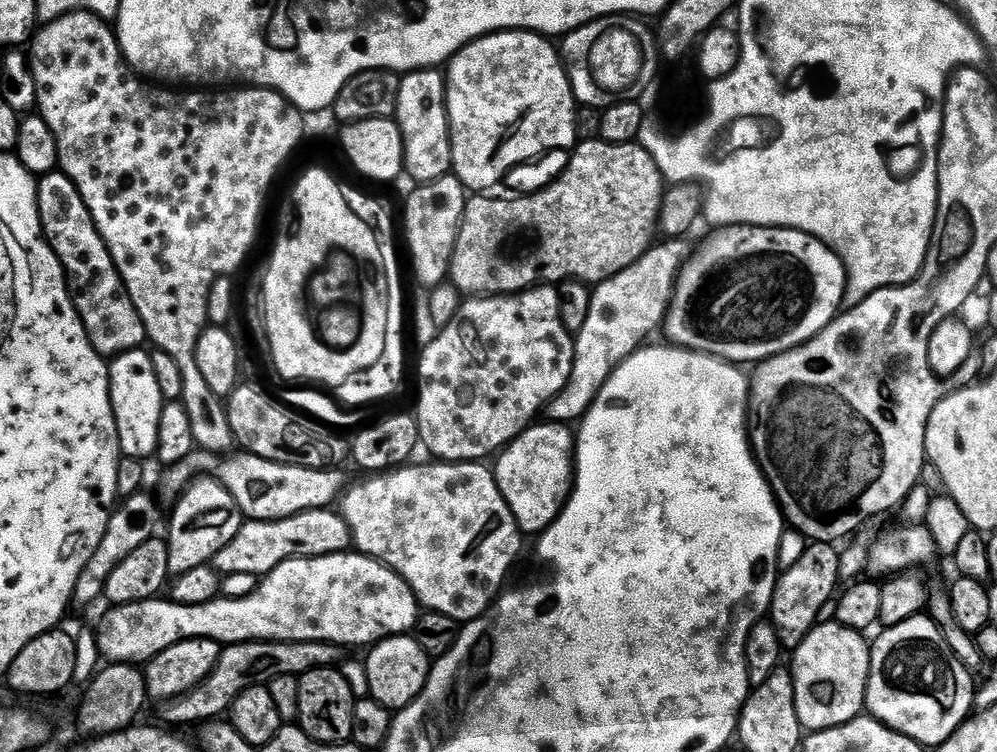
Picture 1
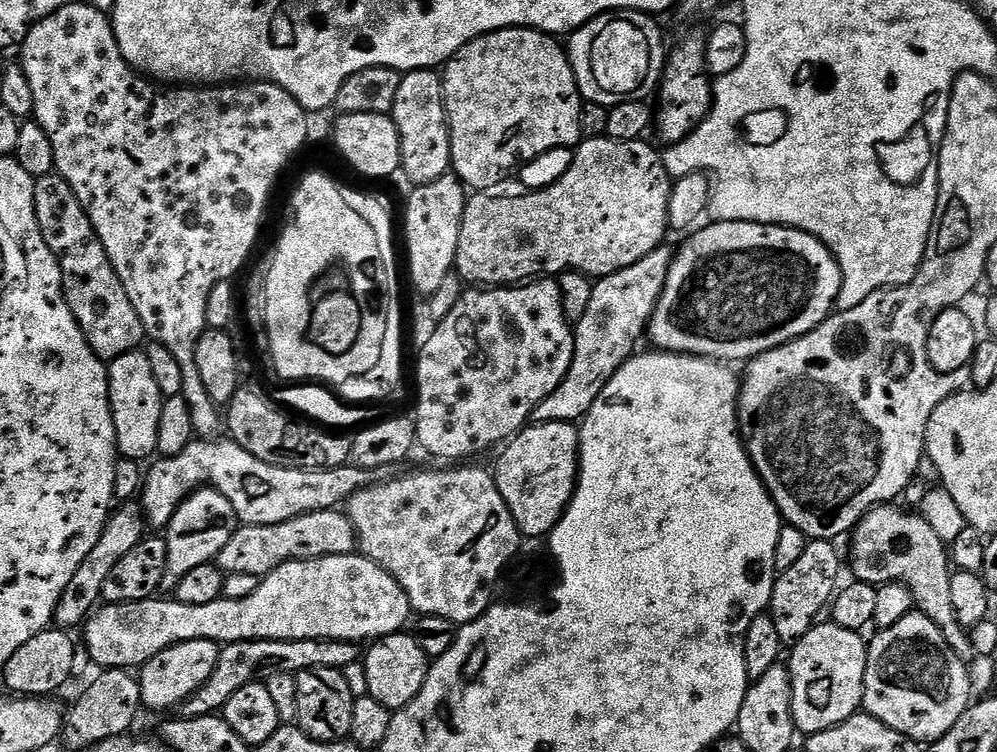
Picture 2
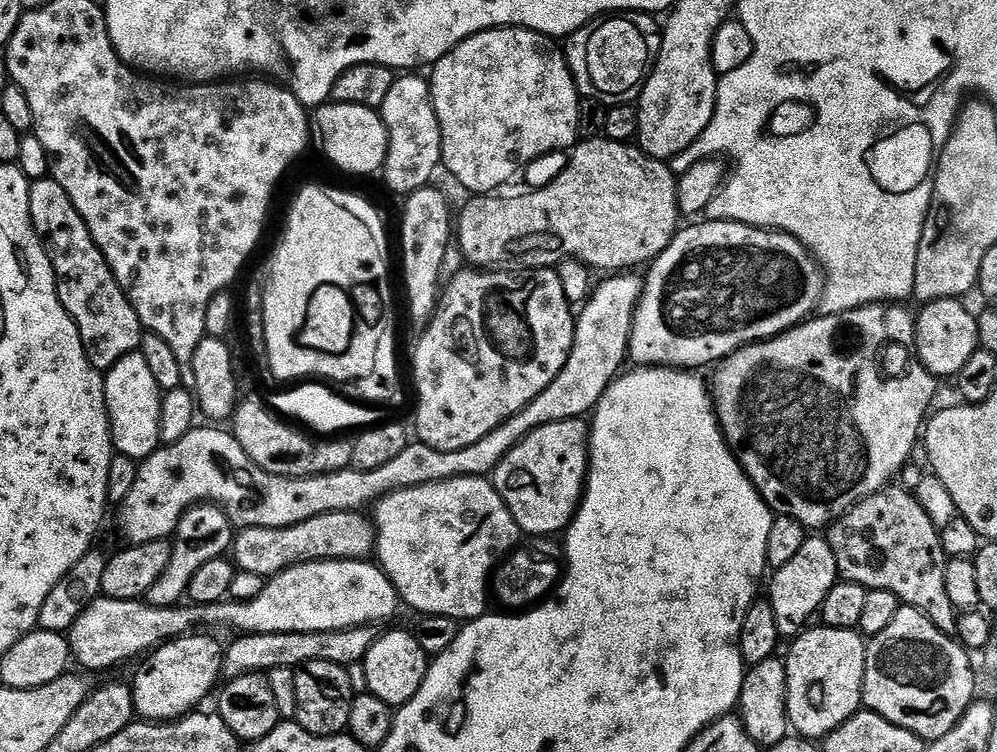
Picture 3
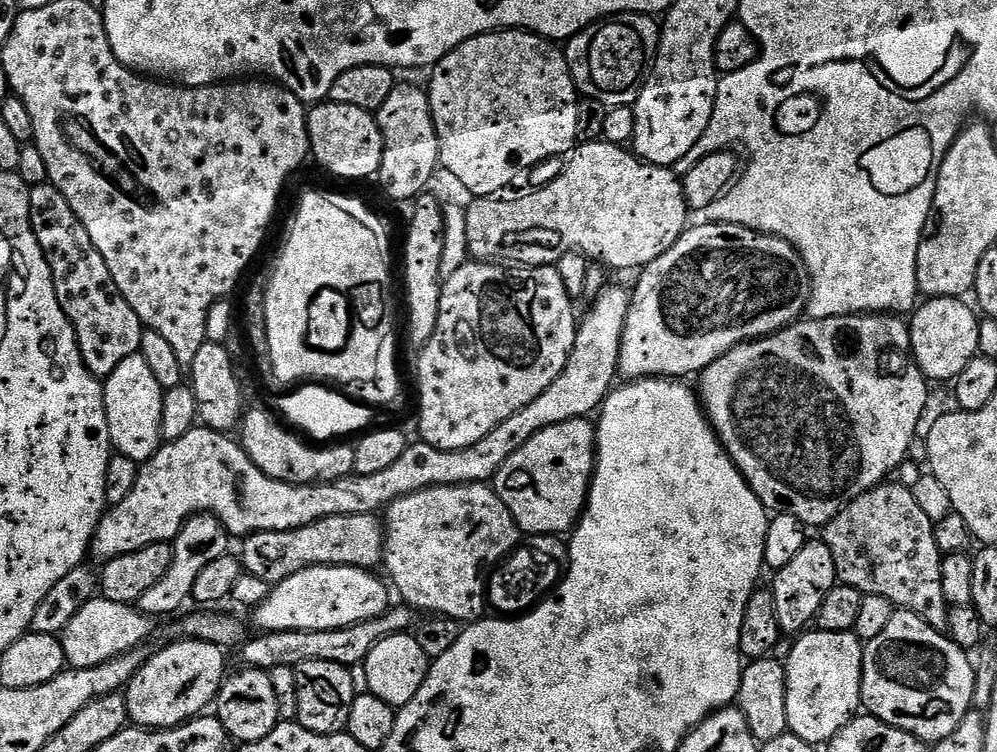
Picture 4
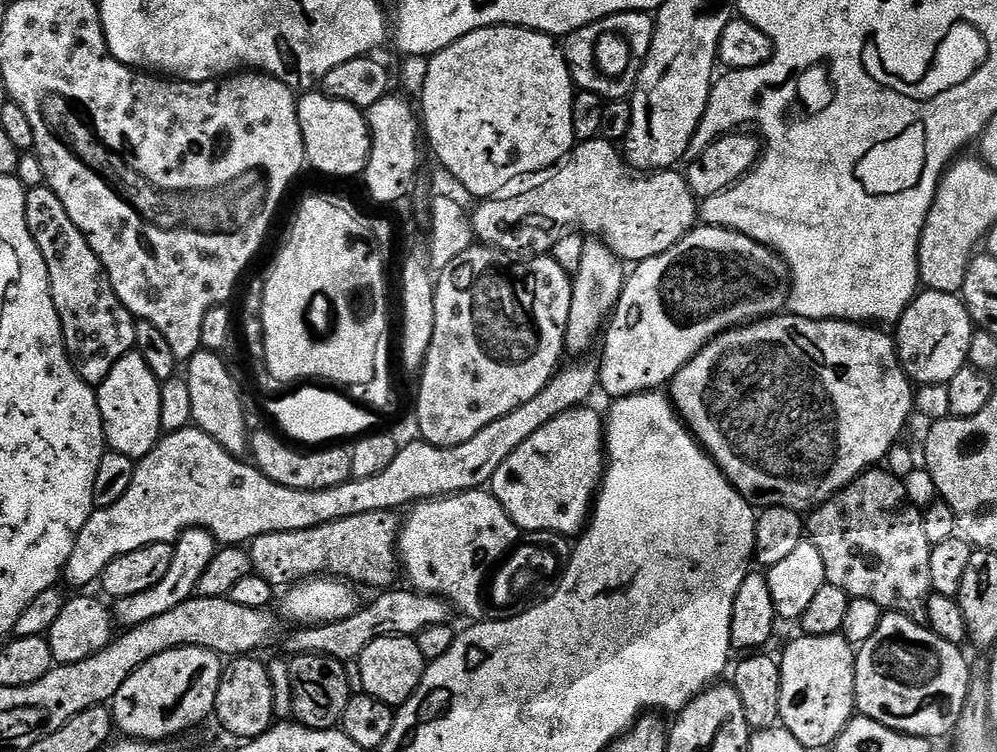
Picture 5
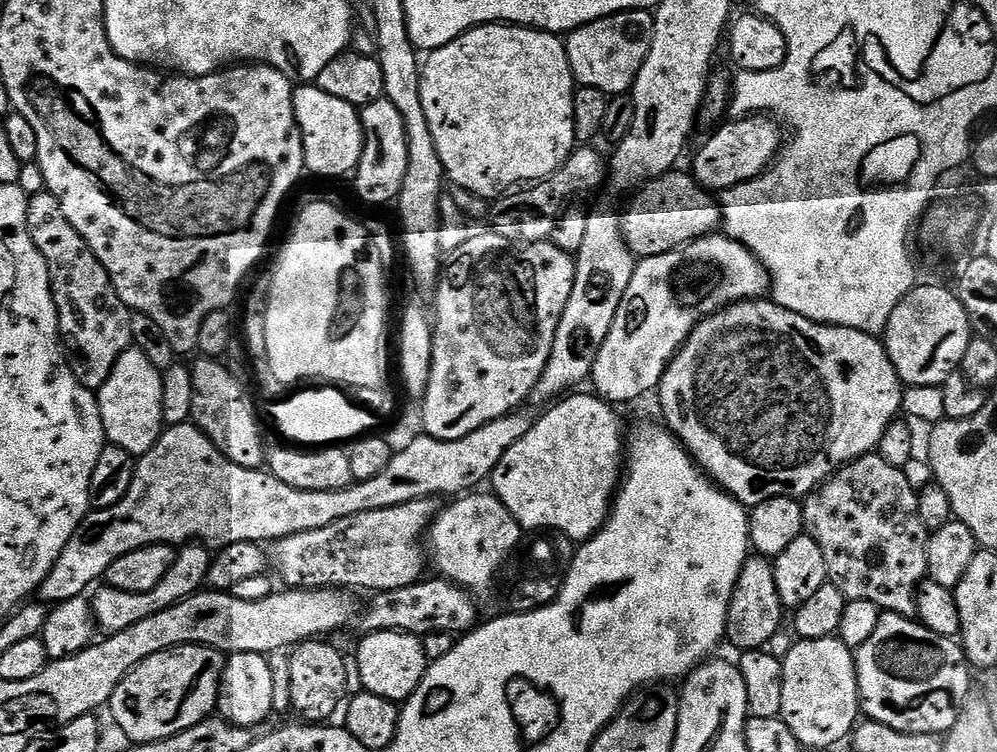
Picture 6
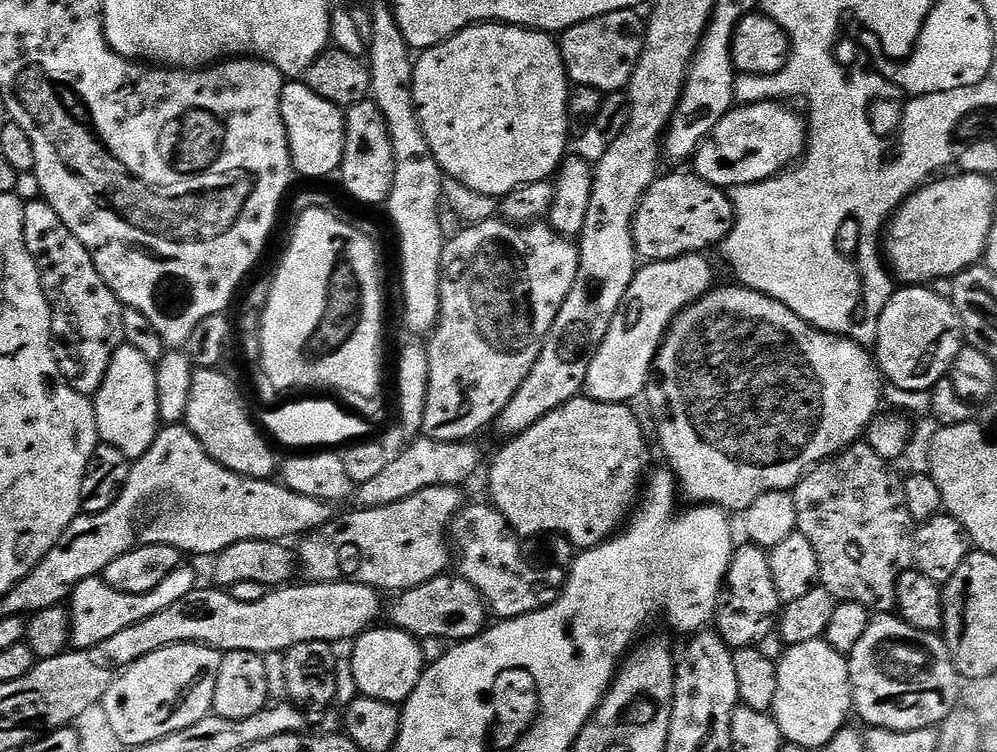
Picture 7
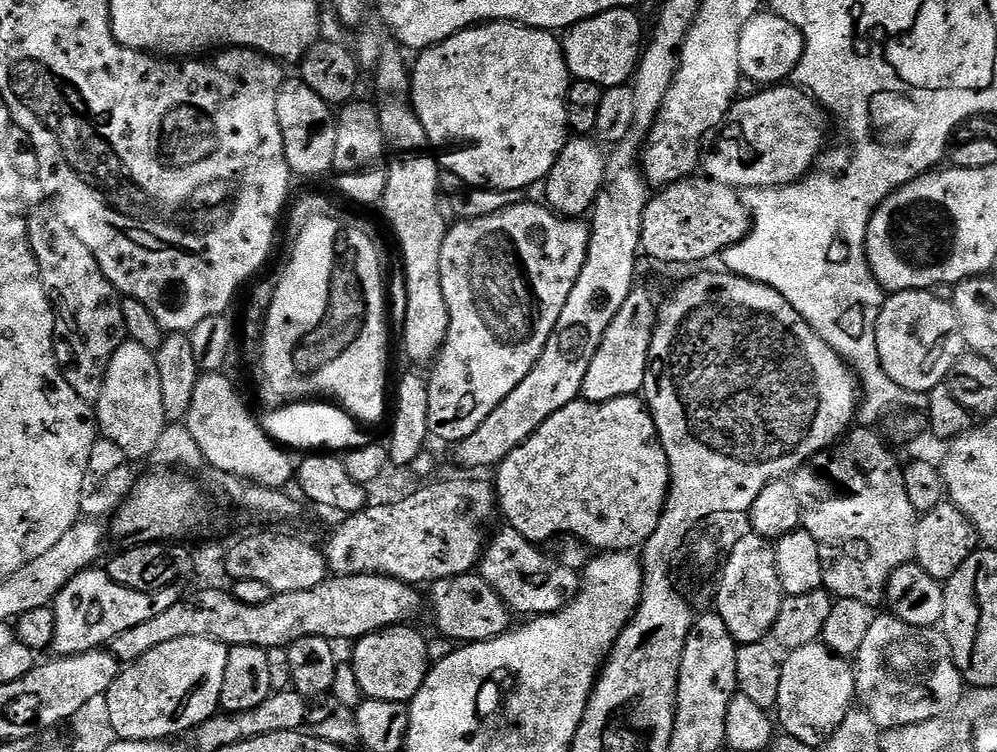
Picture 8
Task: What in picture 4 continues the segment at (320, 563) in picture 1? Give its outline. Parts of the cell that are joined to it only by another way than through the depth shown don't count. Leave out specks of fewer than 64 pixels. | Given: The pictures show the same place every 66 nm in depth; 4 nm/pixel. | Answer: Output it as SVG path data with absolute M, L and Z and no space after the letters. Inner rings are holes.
M316 565L314 568L307 568L306 570L298 570L298 574L290 574L290 578L286 578L281 584L275 585L269 591L268 597L263 600L261 604L257 604L254 609L254 615L256 615L256 624L261 633L265 632L285 632L286 630L338 630L339 628L345 628L346 626L354 626L358 622L366 622L370 618L375 616L381 616L384 612L387 612L390 607L390 601L388 601L388 592L390 596L390 588L383 579L382 581L376 577L375 571L367 568L351 568L350 566L322 566ZM93 598L70 618L70 622L59 633L60 645L64 647L64 658L68 668L93 668L102 662L110 662L115 656L141 647L152 632L153 617L141 612L139 607Z

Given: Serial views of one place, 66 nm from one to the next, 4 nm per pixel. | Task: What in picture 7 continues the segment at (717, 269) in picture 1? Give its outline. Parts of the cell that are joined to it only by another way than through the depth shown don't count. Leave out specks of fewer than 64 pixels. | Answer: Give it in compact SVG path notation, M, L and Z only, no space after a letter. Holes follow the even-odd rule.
M693 254L679 256L673 260L657 260L645 263L637 271L636 277L630 282L630 290L626 290L626 298L618 314L614 314L614 322L610 322L610 330L602 346L598 346L598 354L594 354L594 362L590 362L590 370L584 383L584 392L588 399L607 404L628 404L635 396L645 395L654 375L656 355L660 352L660 345L663 344L668 329L680 313L692 304L697 304L717 283L716 272L708 258L704 254Z

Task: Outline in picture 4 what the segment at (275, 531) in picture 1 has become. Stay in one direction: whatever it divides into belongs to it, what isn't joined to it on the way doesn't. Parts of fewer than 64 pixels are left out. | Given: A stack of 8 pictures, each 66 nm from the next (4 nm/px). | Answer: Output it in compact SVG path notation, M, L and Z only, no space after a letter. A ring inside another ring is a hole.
M338 514L288 532L254 532L243 537L244 549L238 552L238 556L247 575L262 578L262 582L269 586L281 584L290 578L290 574L298 574L298 570L314 568L318 564L376 570L384 558L384 530L381 521L376 519L375 515Z

